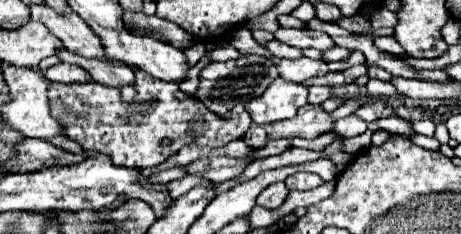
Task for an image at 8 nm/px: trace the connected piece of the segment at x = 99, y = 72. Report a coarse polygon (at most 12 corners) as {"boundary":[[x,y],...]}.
{"boundary":[[59,51],[62,62],[83,67],[92,80],[111,87],[133,85],[124,63],[86,59]]}

